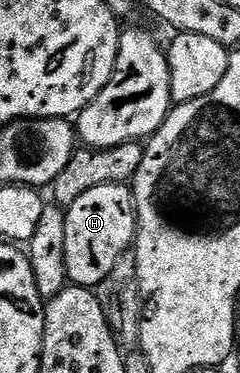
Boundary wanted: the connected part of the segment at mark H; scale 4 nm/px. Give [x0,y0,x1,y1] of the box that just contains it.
[65,184,135,289]

